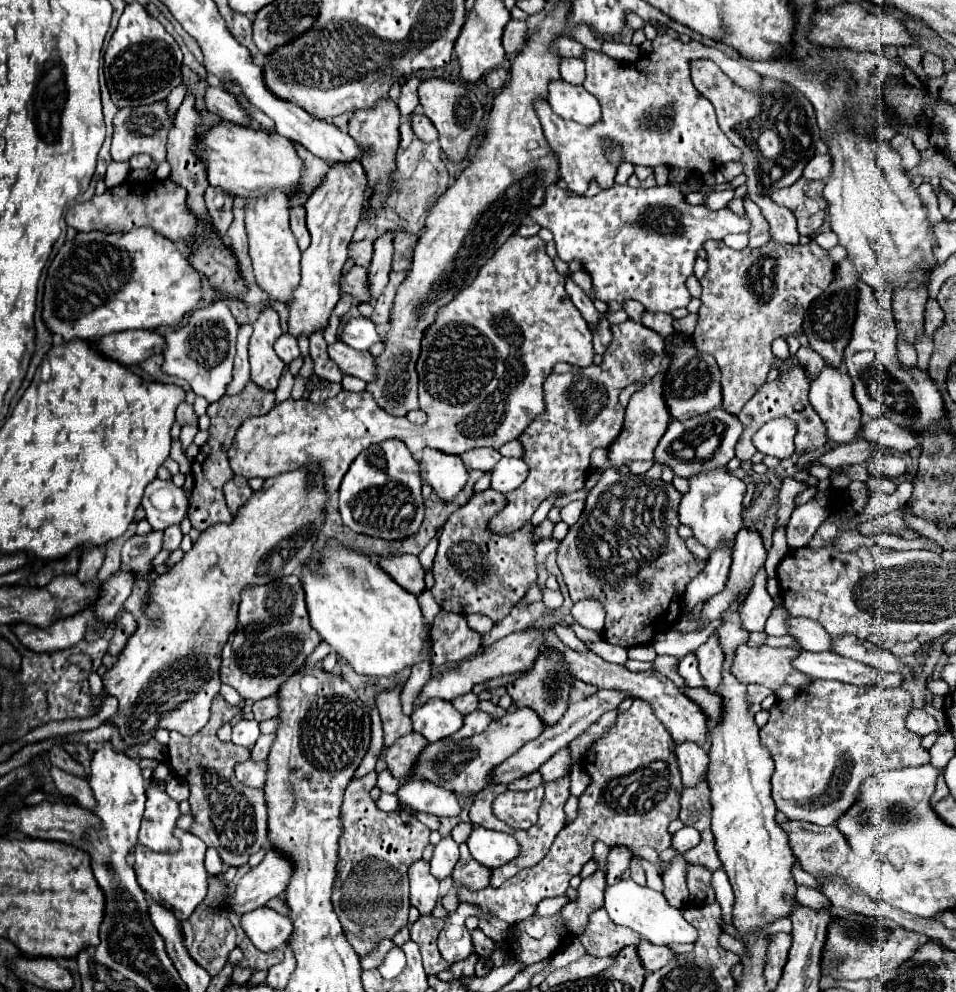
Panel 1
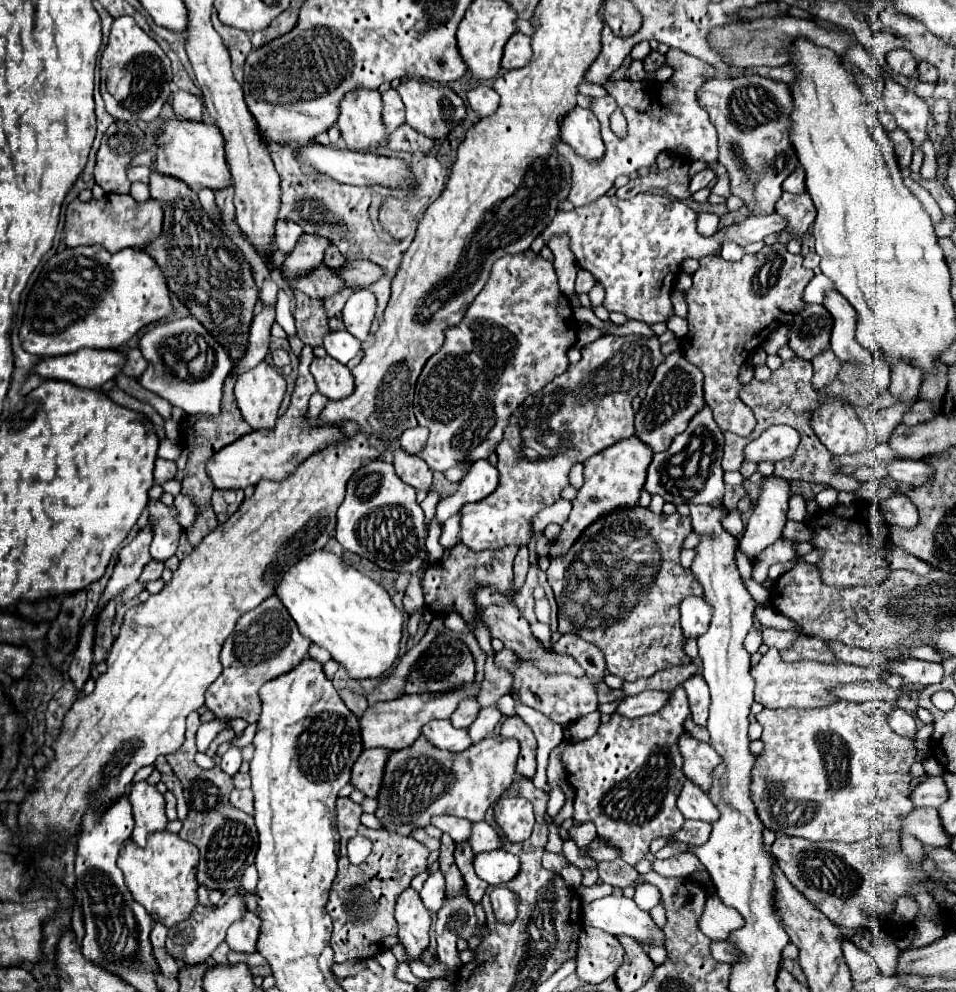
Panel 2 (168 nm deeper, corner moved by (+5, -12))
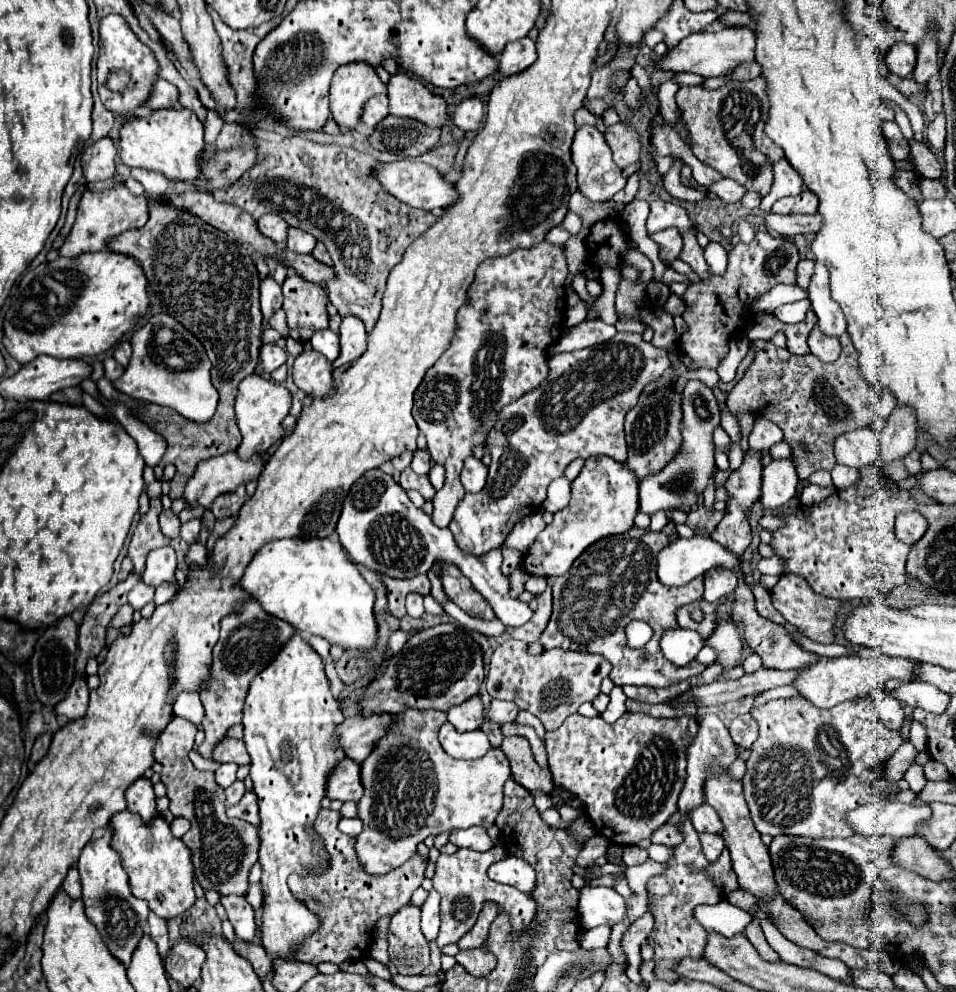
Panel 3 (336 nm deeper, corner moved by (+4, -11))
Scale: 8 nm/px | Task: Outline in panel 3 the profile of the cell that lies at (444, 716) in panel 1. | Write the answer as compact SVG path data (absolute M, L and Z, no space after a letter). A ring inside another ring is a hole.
M448 722L442 724L438 740L444 752L458 760L476 760L476 758L482 758L490 750L490 742L482 730L460 734Z

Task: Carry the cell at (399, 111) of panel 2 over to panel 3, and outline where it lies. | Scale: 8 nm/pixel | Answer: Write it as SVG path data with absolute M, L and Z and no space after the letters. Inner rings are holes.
M378 94L378 96L370 98L370 100L364 104L360 122L362 122L364 126L374 128L374 126L378 124L378 120L382 120L384 116L388 116L388 98L386 98L386 94Z

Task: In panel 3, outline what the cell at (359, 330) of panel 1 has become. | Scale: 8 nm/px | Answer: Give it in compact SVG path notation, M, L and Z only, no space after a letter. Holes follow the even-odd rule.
M318 330L312 338L310 344L316 352L324 354L330 362L334 362L334 358L338 358L338 336L332 330Z

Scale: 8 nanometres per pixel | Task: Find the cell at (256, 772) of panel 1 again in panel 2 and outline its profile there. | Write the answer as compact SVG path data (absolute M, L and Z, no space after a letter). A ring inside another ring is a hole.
M233 789L229 801L233 807L253 815L253 791L251 789Z

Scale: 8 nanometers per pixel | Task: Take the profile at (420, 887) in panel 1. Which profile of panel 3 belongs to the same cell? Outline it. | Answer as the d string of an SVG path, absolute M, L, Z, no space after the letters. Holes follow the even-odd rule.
M400 908L388 928L388 956L398 974L422 974L430 964L430 948L420 932L420 908Z

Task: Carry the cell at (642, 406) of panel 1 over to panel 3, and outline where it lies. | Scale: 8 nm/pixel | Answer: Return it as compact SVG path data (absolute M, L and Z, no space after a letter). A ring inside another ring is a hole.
M590 458L586 460L580 476L572 482L570 504L554 514L552 524L548 524L524 552L520 566L530 576L562 576L590 544L630 530L636 514L638 482L634 474L626 472L626 466L622 462L614 462L612 458Z

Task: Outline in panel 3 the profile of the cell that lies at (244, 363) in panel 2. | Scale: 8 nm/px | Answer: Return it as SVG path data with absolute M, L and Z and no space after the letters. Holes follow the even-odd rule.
M266 276L260 284L260 304L262 304L262 314L264 314L264 324L268 322L270 314L282 306L282 288L274 280L274 276Z

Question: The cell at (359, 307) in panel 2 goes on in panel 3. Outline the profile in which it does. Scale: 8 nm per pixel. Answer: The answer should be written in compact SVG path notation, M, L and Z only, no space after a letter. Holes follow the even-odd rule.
M344 318L340 326L340 356L334 360L334 370L354 362L366 350L366 330L358 318Z

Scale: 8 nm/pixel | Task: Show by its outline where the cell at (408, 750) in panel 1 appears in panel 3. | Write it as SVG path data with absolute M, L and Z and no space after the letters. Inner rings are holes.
M350 760L338 762L326 780L326 798L340 802L358 802L362 796L362 784L358 782L358 764Z

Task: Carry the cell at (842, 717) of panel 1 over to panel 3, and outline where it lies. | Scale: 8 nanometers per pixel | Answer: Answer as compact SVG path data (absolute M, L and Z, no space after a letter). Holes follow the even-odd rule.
M874 692L869 698L842 702L830 710L820 710L802 696L770 700L750 710L760 734L752 744L742 786L760 834L850 836L850 826L844 820L846 810L870 800L872 784L884 778L884 772L878 770L880 760L888 760L904 742L900 732L888 730L878 718L878 702L886 694Z

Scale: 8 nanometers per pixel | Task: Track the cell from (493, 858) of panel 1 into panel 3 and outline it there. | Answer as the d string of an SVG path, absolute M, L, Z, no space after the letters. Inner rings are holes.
M508 856L506 860L490 866L488 876L494 882L508 884L524 894L532 894L532 890L536 888L536 870L526 860L516 856Z

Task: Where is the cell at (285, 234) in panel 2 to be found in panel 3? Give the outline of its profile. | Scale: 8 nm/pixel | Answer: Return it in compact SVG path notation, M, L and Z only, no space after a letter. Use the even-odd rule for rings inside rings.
M266 214L266 216L258 218L258 220L256 220L256 226L258 226L258 230L260 230L266 238L270 238L270 240L274 240L274 242L278 242L278 244L282 244L282 242L286 240L288 224L286 224L286 220L282 220L278 214Z

